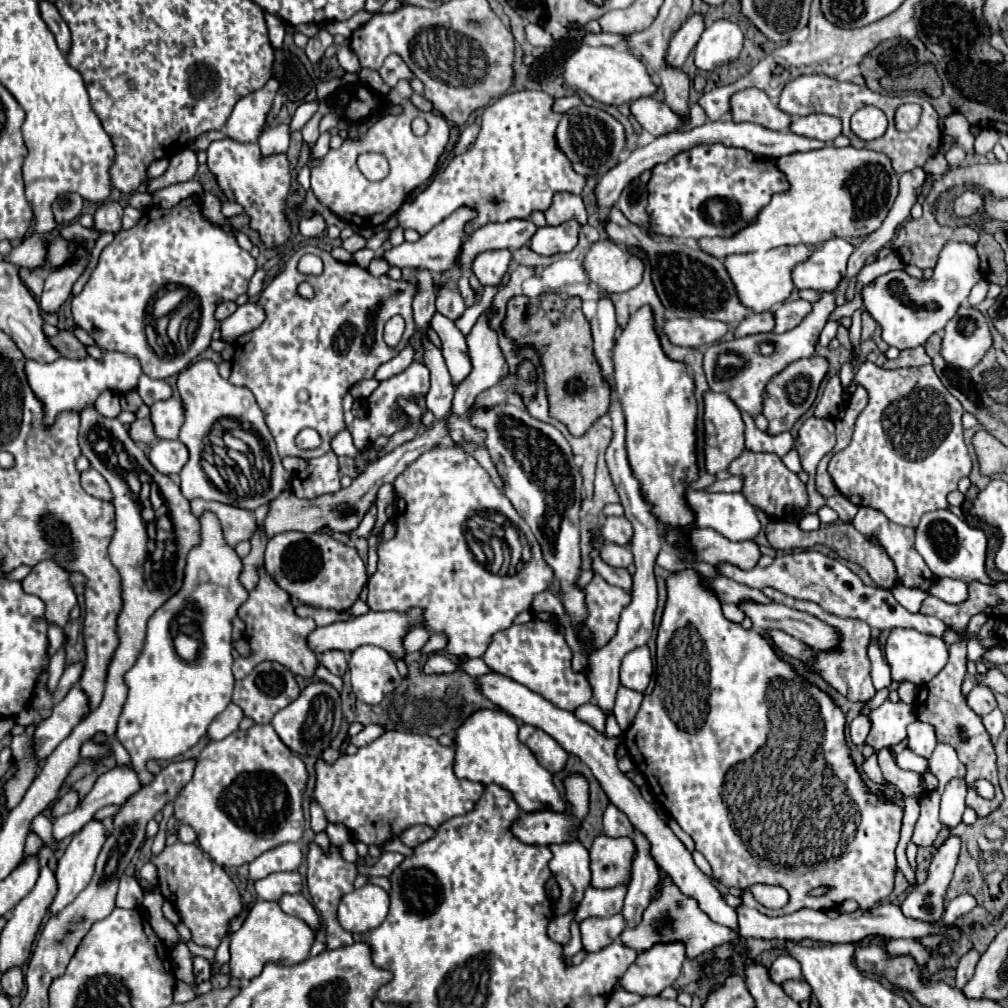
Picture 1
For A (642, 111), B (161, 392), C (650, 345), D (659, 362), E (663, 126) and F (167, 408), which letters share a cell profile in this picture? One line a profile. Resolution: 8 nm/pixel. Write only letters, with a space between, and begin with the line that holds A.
A E
B
C D
F

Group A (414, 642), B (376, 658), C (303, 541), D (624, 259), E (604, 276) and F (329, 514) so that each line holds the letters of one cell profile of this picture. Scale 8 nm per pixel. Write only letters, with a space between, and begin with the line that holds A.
A
B
C
D E
F

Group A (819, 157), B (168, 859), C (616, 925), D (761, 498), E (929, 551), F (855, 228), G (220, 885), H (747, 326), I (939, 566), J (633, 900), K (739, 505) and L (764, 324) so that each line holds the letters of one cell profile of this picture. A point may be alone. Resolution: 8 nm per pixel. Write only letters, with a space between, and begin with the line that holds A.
A F
B G
C
D
E I
H L
J
K

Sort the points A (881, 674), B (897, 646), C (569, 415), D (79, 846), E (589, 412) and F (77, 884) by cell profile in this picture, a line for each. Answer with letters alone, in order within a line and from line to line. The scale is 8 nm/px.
A
B
C E
D F

